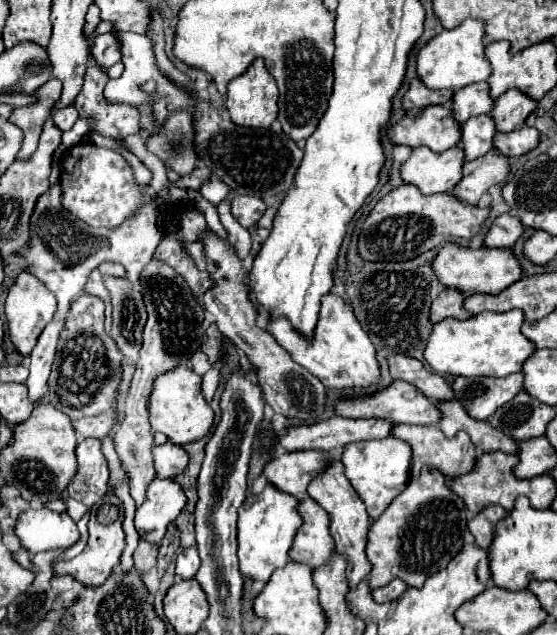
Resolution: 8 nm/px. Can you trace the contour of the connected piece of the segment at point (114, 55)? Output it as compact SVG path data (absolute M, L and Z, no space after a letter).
M107 32L107 34L99 34L95 38L95 44L89 50L89 56L97 62L99 68L107 70L111 68L115 62L121 60L121 52L119 52L119 42L115 32Z

